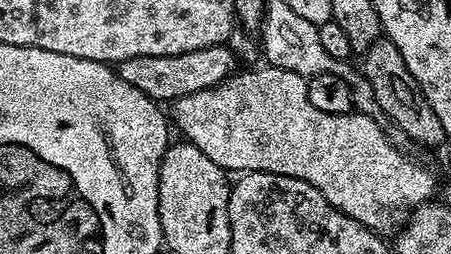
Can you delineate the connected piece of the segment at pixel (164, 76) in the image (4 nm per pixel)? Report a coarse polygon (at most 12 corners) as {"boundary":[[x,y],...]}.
{"boundary":[[230,46],[129,57],[121,81],[174,101],[227,82]]}

